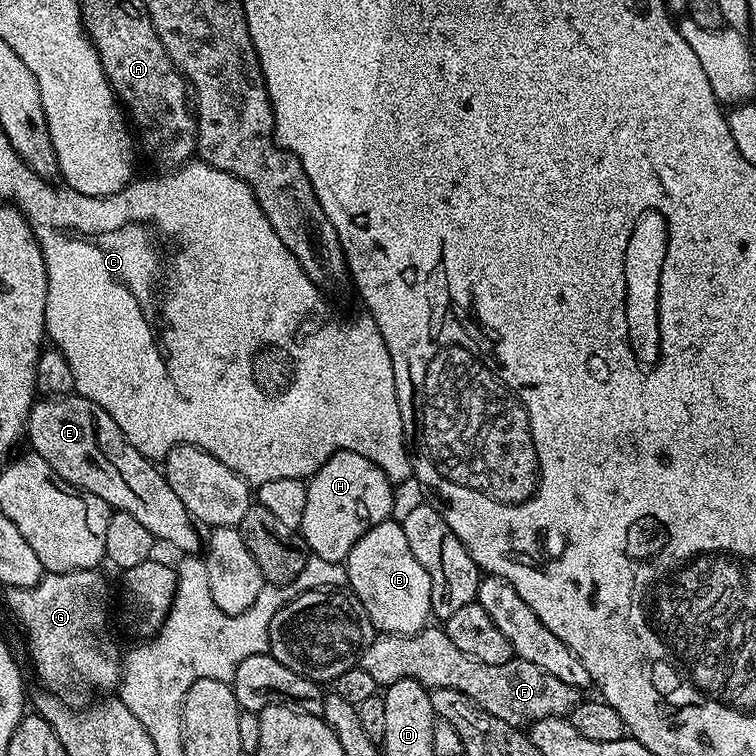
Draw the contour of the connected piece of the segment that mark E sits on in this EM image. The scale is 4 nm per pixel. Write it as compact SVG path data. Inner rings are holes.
M75 394L37 399L28 415L26 440L27 436L32 443L31 451L46 458L56 475L75 488L101 496L109 509L138 518L153 538L173 544L180 554L201 551L201 529L194 523L186 506L182 506L182 498L170 490L163 471L130 446L122 430L118 430L118 422L114 422L102 406Z

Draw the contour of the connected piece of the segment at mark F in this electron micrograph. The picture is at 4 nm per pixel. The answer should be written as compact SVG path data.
M440 626L424 627L412 636L380 634L376 638L367 641L358 664L366 670L366 674L370 674L370 678L374 678L377 686L410 678L429 690L458 690L458 694L467 696L478 707L517 726L523 725L523 720L531 722L547 716L567 717L582 699L581 689L554 678L554 674L546 674L546 670L542 670L542 666L534 666L534 662L514 658L505 664L490 666L486 662L478 662L478 658L470 658L470 654L462 654Z

